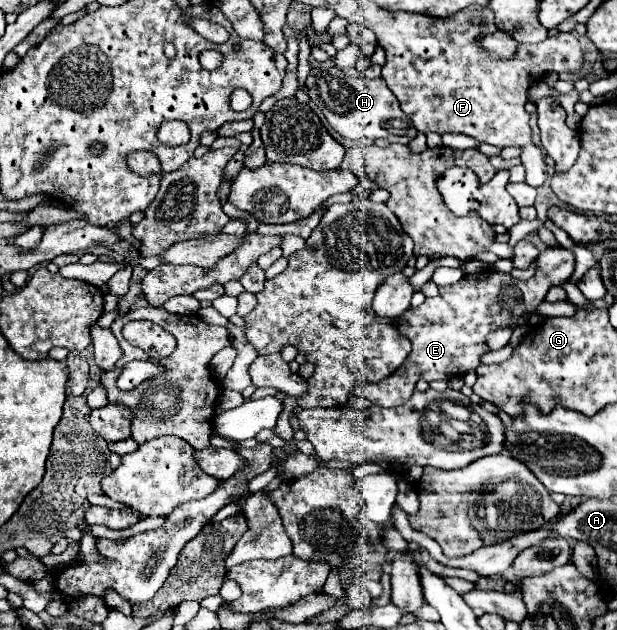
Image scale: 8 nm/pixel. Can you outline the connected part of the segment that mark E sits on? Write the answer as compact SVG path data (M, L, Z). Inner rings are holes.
M559 246L559 248L547 248L545 252L541 252L541 264L539 264L535 276L527 282L515 280L515 278L511 278L511 274L505 274L505 272L483 270L483 276L481 274L463 276L457 284L441 287L438 296L426 298L419 308L409 308L401 316L399 332L403 332L403 336L407 336L413 344L413 350L409 354L407 362L397 372L387 376L387 380L381 380L381 382L375 382L375 384L357 384L355 390L351 392L351 396L365 396L375 406L385 406L385 408L387 406L399 406L399 404L405 404L411 398L411 394L415 392L415 384L421 378L429 382L429 380L451 380L455 376L465 376L467 372L475 370L481 364L481 356L489 352L487 336L493 330L505 328L513 320L519 320L519 318L531 314L545 300L547 290L555 284L563 284L567 280L567 276L573 274L573 270L575 270L573 250Z

